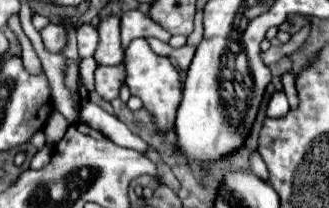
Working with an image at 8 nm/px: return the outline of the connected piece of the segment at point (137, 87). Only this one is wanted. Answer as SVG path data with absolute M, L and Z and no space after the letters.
M133 39L124 52L126 83L132 96L139 97L143 107L153 115L153 121L161 133L167 133L175 123L175 113L181 103L181 73L171 65L167 57L151 51L147 39Z

